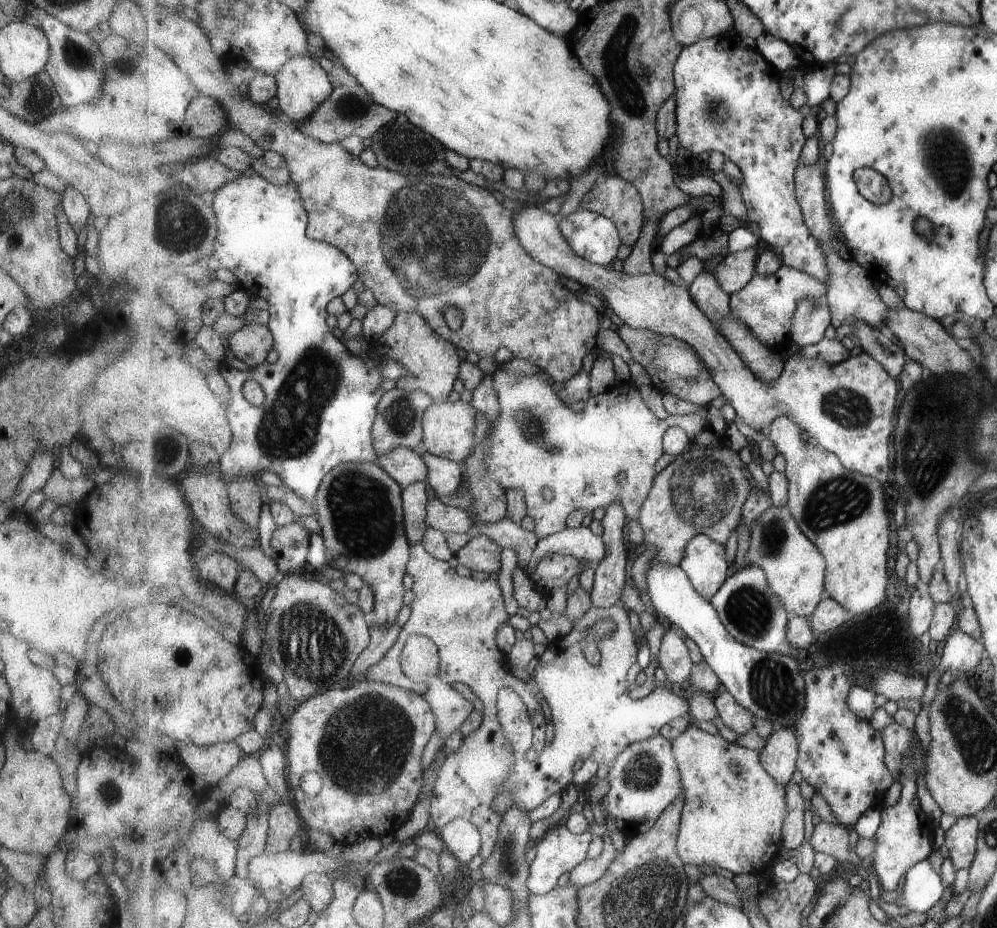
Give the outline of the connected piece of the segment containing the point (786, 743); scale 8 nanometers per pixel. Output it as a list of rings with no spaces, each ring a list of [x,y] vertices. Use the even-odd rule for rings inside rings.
[[[796,727],[777,729],[760,751],[765,770],[781,784],[789,784],[795,770],[798,770],[800,738]]]

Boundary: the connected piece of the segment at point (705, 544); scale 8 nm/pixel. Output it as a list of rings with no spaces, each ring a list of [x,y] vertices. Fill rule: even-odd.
[[[703,533],[689,540],[680,562],[680,567],[688,574],[693,586],[709,600],[727,580],[729,565],[725,545]]]

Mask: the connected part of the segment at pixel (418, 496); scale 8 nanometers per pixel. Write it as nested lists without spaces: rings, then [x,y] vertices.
[[[417,481],[402,489],[404,503],[404,525],[411,546],[421,545],[424,541],[428,524],[429,492],[427,482]]]

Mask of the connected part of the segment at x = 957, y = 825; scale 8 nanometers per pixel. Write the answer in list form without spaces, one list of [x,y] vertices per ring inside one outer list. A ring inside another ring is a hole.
[[[975,816],[958,817],[945,832],[944,844],[948,848],[953,867],[969,868],[976,857],[980,819]]]

